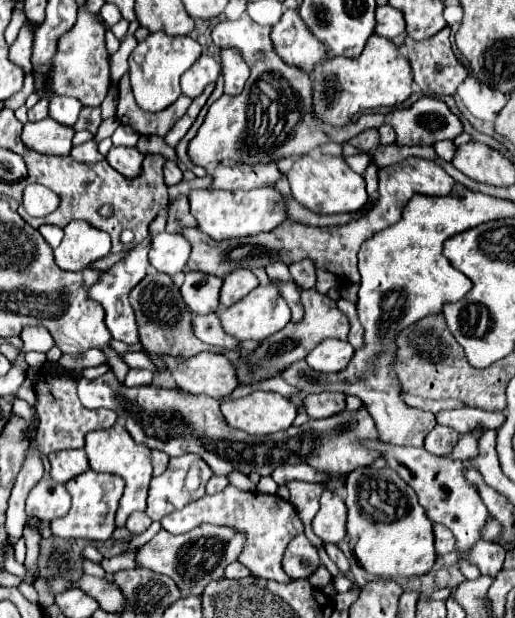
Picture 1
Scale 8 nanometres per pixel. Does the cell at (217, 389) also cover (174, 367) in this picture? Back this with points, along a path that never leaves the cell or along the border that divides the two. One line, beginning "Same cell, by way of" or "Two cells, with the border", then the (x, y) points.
Same cell, by way of (194, 385)

